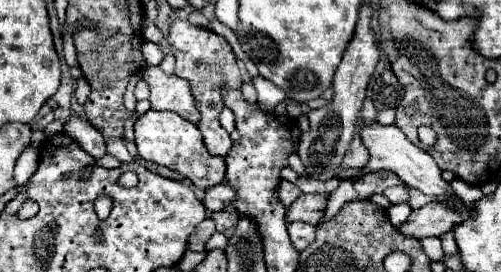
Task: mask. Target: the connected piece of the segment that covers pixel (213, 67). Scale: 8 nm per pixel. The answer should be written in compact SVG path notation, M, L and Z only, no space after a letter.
M174 19L170 23L170 37L168 37L168 41L170 41L172 53L176 57L176 75L186 79L190 83L192 91L194 91L196 105L198 105L200 115L202 115L200 123L198 123L198 129L202 131L204 143L206 143L206 147L208 147L208 151L212 155L224 157L230 151L230 147L232 147L232 141L230 141L228 131L218 121L220 111L224 109L220 87L236 87L236 89L242 87L240 69L238 69L236 57L232 53L232 47L218 33L214 33L210 29L194 27L190 21L180 21L180 19Z

